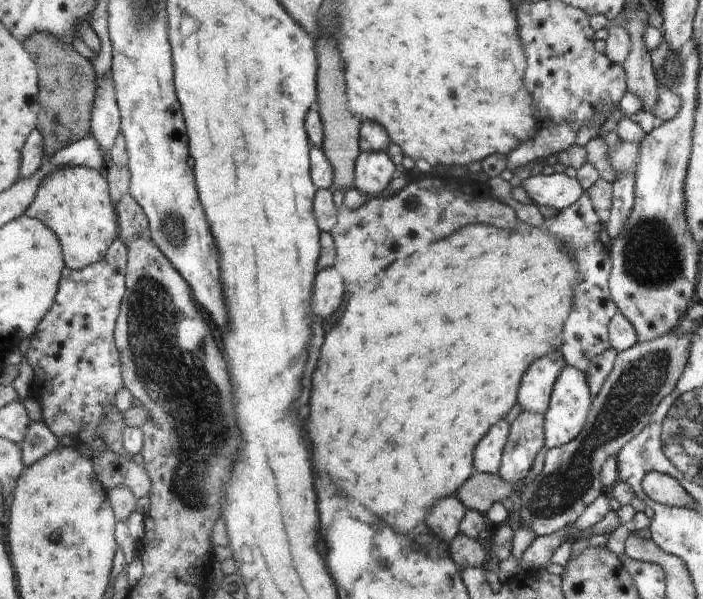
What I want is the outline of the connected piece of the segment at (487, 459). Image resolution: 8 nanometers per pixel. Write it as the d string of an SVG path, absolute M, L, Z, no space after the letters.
M506 420L494 424L474 452L474 468L478 473L495 475L501 468L501 456L508 442L509 424Z

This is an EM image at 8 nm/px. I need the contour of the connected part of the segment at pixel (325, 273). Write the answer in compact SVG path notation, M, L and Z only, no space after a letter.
M326 268L316 276L313 289L312 310L322 322L332 316L344 298L342 273L336 268Z

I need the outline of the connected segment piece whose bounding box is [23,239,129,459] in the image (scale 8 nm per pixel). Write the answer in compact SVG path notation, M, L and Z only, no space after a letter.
M120 239L114 240L106 251L104 260L91 264L82 270L64 268L58 284L58 292L50 310L38 322L34 336L30 336L30 346L26 350L28 364L33 370L32 387L42 388L44 394L36 398L42 409L42 421L53 431L57 439L68 436L75 446L85 446L91 458L98 458L108 446L96 434L96 428L106 412L112 410L114 396L122 390L121 358L116 348L113 332L120 312L120 302L126 292L125 276L128 274L128 254L126 245Z

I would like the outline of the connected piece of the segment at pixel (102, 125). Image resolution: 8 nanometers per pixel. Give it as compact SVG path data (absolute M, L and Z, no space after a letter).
M112 70L97 77L97 94L92 110L91 135L102 149L104 162L109 165L110 149L121 132L121 120L116 100Z

